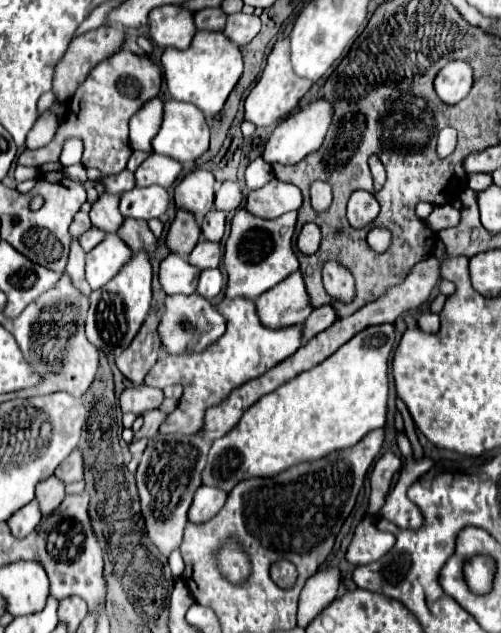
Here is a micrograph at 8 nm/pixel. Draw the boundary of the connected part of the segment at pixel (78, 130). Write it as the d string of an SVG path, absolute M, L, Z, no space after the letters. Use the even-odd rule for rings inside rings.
M125 49L117 51L115 55L99 63L95 69L91 69L87 79L79 85L77 93L69 101L79 107L77 109L69 107L67 119L63 125L59 125L53 141L41 149L33 149L33 151L25 149L19 155L19 163L29 167L41 167L45 163L59 161L63 143L71 137L77 137L85 145L85 155L83 155L85 167L95 167L103 175L113 175L117 171L123 171L131 157L127 123L143 103L157 97L161 89L161 81L163 81L161 69L149 57L137 57L135 53ZM121 87L125 87L125 93Z

